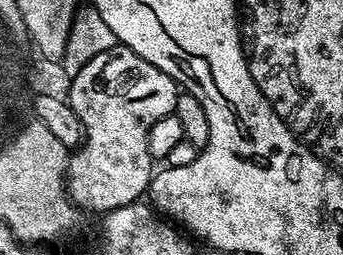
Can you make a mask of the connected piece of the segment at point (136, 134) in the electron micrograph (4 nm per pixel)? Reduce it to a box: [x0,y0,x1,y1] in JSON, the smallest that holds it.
[65,44,179,215]

